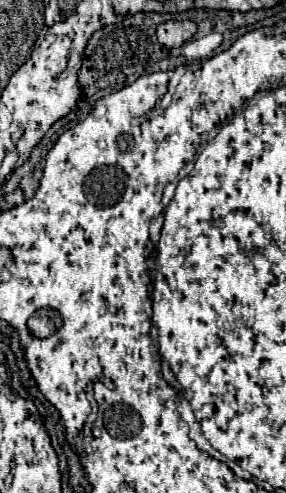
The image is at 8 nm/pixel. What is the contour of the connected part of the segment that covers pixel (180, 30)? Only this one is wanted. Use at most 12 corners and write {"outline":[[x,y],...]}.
{"outline":[[165,21],[157,27],[159,43],[181,47],[197,31],[193,21]]}

